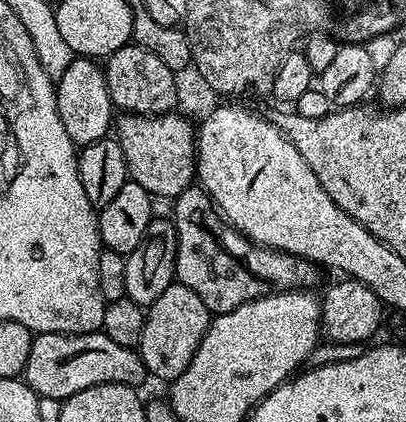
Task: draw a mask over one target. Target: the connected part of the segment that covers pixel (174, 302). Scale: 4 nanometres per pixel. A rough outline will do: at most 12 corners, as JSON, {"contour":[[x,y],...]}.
{"contour":[[178,282],[145,312],[137,351],[177,379],[213,314]]}

